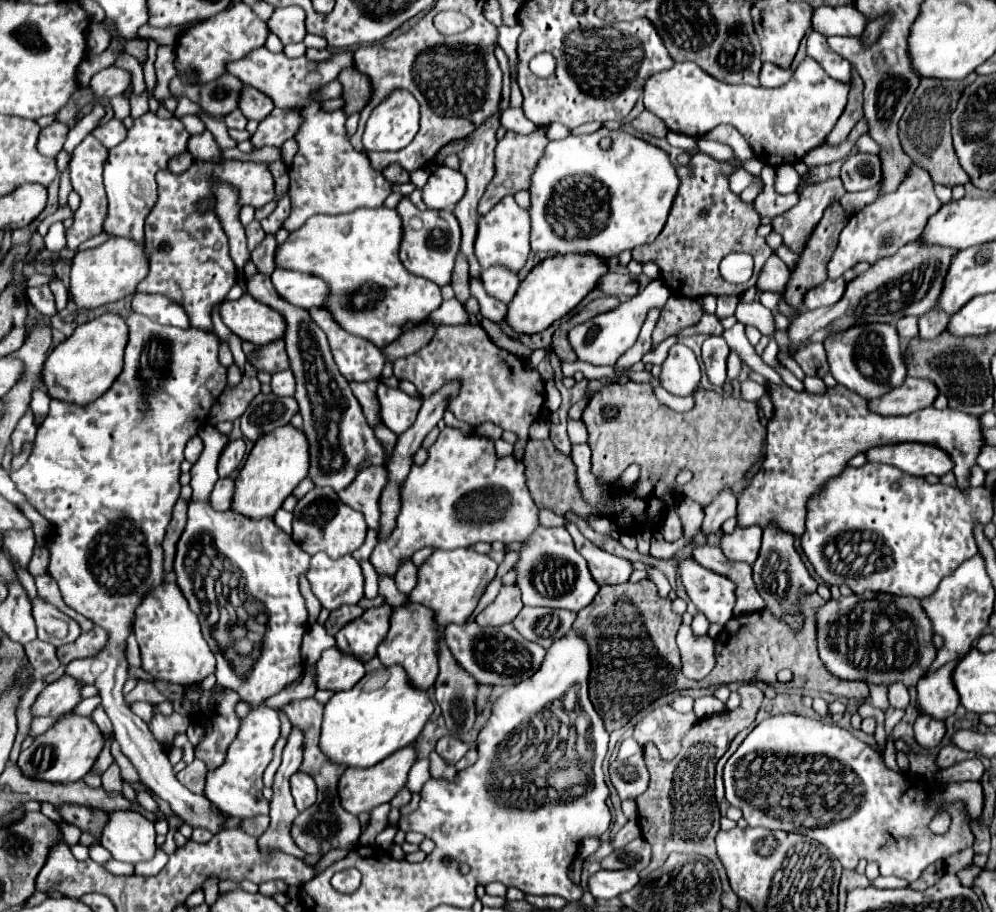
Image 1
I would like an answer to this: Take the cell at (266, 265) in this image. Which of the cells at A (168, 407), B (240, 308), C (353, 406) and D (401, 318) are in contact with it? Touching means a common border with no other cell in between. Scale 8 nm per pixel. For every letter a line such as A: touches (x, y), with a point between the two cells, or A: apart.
A: apart
B: apart
C: touches (264, 273)
D: touches (274, 256)

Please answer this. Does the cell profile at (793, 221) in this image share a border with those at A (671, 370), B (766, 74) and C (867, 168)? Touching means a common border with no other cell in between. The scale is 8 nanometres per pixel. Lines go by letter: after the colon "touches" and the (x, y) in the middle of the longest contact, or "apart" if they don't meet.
A: apart
B: apart
C: touches (842, 183)

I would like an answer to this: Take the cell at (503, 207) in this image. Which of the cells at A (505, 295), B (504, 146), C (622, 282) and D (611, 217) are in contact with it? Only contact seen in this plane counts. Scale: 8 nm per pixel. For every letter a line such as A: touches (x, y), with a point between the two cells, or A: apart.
A: touches (501, 264)
B: touches (496, 203)
C: apart
D: touches (529, 225)

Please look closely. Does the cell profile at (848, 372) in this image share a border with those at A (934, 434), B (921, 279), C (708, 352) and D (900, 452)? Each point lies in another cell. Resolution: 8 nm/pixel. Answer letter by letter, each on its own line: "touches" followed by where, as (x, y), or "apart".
A: touches (853, 391)
B: touches (857, 324)
C: apart
D: apart

